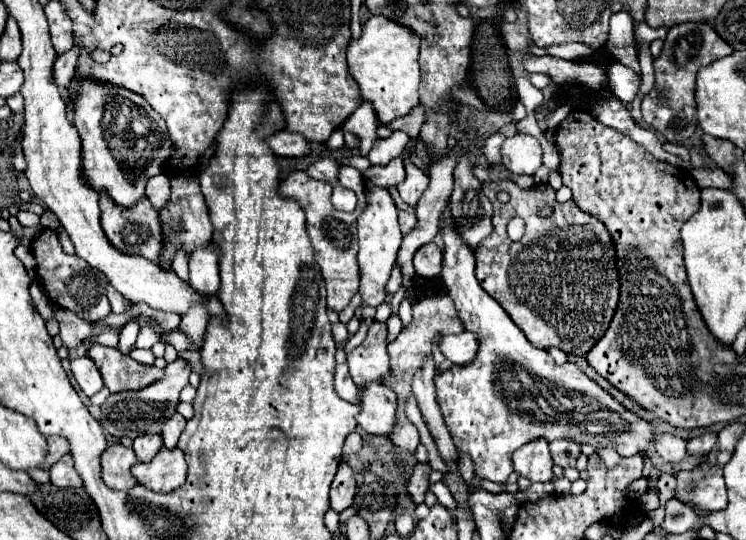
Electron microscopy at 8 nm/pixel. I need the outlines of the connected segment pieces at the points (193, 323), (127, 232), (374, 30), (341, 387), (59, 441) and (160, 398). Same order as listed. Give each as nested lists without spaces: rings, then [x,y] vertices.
[[[192,306],[192,310],[188,310],[188,314],[182,316],[180,330],[192,340],[192,344],[194,344],[192,350],[196,350],[198,344],[202,342],[206,326],[208,326],[208,320],[210,320],[210,316],[202,306]]]
[[[100,194],[100,222],[104,228],[104,234],[108,240],[122,252],[128,254],[140,254],[152,262],[162,258],[164,252],[164,234],[160,224],[160,212],[150,204],[150,200],[144,196],[134,206],[120,206],[116,204],[108,194]]]
[[[378,14],[364,24],[362,36],[358,40],[350,40],[348,44],[350,74],[360,86],[362,100],[374,104],[374,110],[382,124],[406,116],[420,102],[418,98],[420,42],[422,38],[412,28]]]
[[[340,364],[336,366],[336,376],[334,376],[334,388],[338,392],[338,396],[346,402],[352,404],[360,404],[360,388],[352,382],[350,374],[348,374],[348,366]]]
[[[48,436],[48,456],[44,460],[44,470],[48,470],[56,460],[60,460],[64,454],[70,452],[70,442],[62,436]]]
[[[176,358],[174,362],[170,362],[164,368],[164,378],[138,390],[138,392],[118,392],[118,394],[110,394],[106,398],[106,402],[102,404],[102,428],[116,436],[128,436],[128,438],[136,438],[140,434],[160,434],[164,422],[176,412],[178,406],[178,394],[180,390],[188,384],[188,376],[192,372],[190,362],[186,362],[184,358]]]

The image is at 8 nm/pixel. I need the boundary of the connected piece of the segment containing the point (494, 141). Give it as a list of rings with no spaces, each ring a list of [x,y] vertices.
[[[500,132],[492,134],[492,136],[486,140],[484,156],[486,156],[486,160],[488,160],[490,164],[498,164],[498,162],[500,162],[500,148],[502,148],[504,140],[506,140],[506,136],[500,134]]]

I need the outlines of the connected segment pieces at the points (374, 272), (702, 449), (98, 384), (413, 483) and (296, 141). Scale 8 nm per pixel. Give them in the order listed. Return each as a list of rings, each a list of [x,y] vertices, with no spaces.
[[[370,186],[366,192],[368,206],[358,218],[358,266],[360,266],[360,296],[366,306],[378,306],[386,298],[386,282],[390,278],[390,270],[396,262],[398,248],[402,244],[402,232],[398,226],[398,210],[386,188]]]
[[[706,432],[688,440],[688,450],[692,450],[692,454],[708,454],[714,448],[714,444],[716,444],[716,432]]]
[[[84,356],[84,358],[76,358],[72,360],[72,374],[78,382],[78,386],[82,388],[82,392],[86,396],[94,396],[96,392],[100,392],[104,388],[104,380],[100,370],[96,368],[96,364],[92,362],[92,358]]]
[[[418,462],[418,464],[414,466],[414,472],[412,472],[410,480],[408,480],[408,492],[410,492],[410,496],[412,496],[412,500],[414,500],[416,504],[420,504],[420,502],[424,500],[424,494],[426,494],[426,490],[428,490],[430,472],[432,472],[430,464]]]
[[[280,130],[278,134],[268,136],[266,144],[278,156],[304,156],[304,154],[312,152],[312,150],[308,150],[308,142],[300,134],[286,132],[286,130]]]

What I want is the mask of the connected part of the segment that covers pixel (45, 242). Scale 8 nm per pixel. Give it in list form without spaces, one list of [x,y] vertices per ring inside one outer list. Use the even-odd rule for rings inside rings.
[[[44,228],[32,240],[32,252],[38,260],[40,284],[44,286],[52,304],[56,304],[60,308],[66,308],[66,310],[72,310],[76,316],[80,316],[88,322],[98,322],[98,320],[102,320],[104,316],[110,314],[110,302],[108,302],[108,296],[106,296],[106,288],[110,284],[108,278],[100,270],[88,266],[88,262],[84,262],[76,254],[66,254],[62,250],[62,244],[60,244],[54,230]]]

